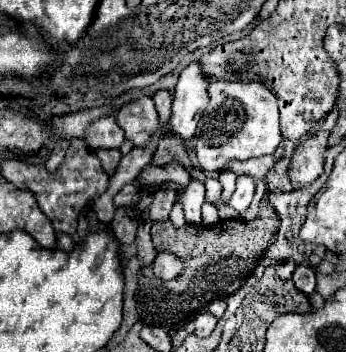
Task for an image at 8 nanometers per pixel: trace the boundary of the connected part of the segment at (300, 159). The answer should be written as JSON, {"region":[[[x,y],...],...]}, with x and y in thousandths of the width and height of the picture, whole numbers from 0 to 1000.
{"region":[[[910,384],[876,395],[847,435],[835,509],[864,526],[905,520],[934,491],[934,429],[939,429],[939,384]]]}

